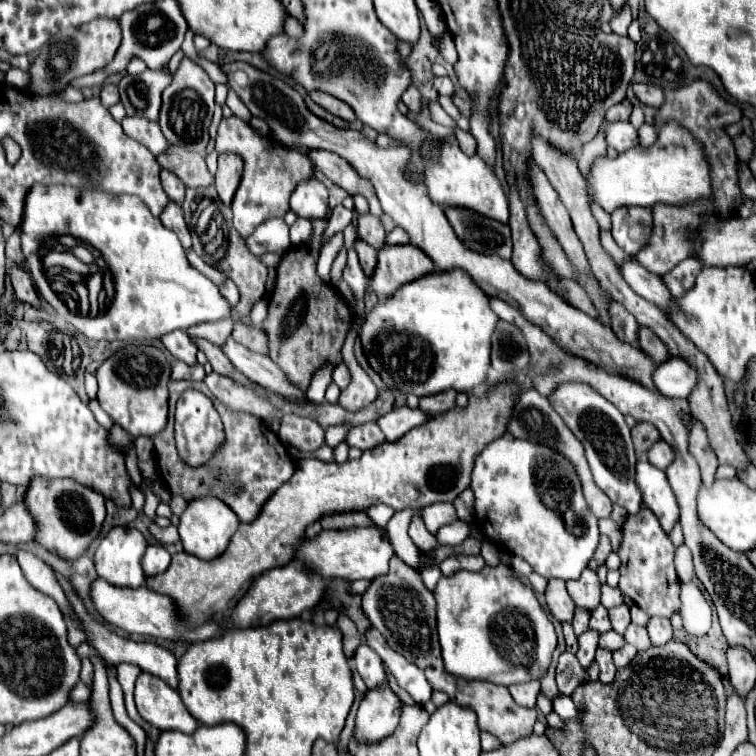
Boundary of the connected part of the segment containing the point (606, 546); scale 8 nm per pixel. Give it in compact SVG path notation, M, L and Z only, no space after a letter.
M601 536L599 546L597 546L597 550L595 550L595 554L593 554L591 562L589 562L589 568L591 568L591 570L597 570L601 564L605 564L609 552L611 552L611 542L609 542L607 536Z

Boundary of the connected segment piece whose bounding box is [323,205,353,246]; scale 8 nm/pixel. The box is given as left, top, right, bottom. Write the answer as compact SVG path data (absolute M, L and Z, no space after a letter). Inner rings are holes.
M343 205L336 206L333 212L331 212L329 224L327 224L323 236L323 246L330 236L337 234L337 232L343 232L347 228L347 224L351 223L352 217L353 212L351 210L346 209Z

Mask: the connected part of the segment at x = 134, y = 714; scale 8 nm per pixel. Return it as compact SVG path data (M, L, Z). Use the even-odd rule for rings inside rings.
M119 664L119 666L117 666L117 678L119 678L119 684L121 684L121 688L123 688L124 703L129 717L139 724L143 730L149 730L151 736L153 736L153 740L157 740L159 730L157 730L157 728L151 728L147 722L143 722L135 706L135 680L137 680L139 672L141 672L141 670L139 670L135 664Z

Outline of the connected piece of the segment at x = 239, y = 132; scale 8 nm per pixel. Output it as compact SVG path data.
M237 116L223 118L215 138L215 150L218 154L233 152L243 158L245 170L237 194L233 198L233 224L243 238L251 236L253 230L269 218L283 218L289 210L289 198L295 186L303 180L313 178L313 162L307 158L307 152L297 152L283 146L273 136L257 134L247 122Z

